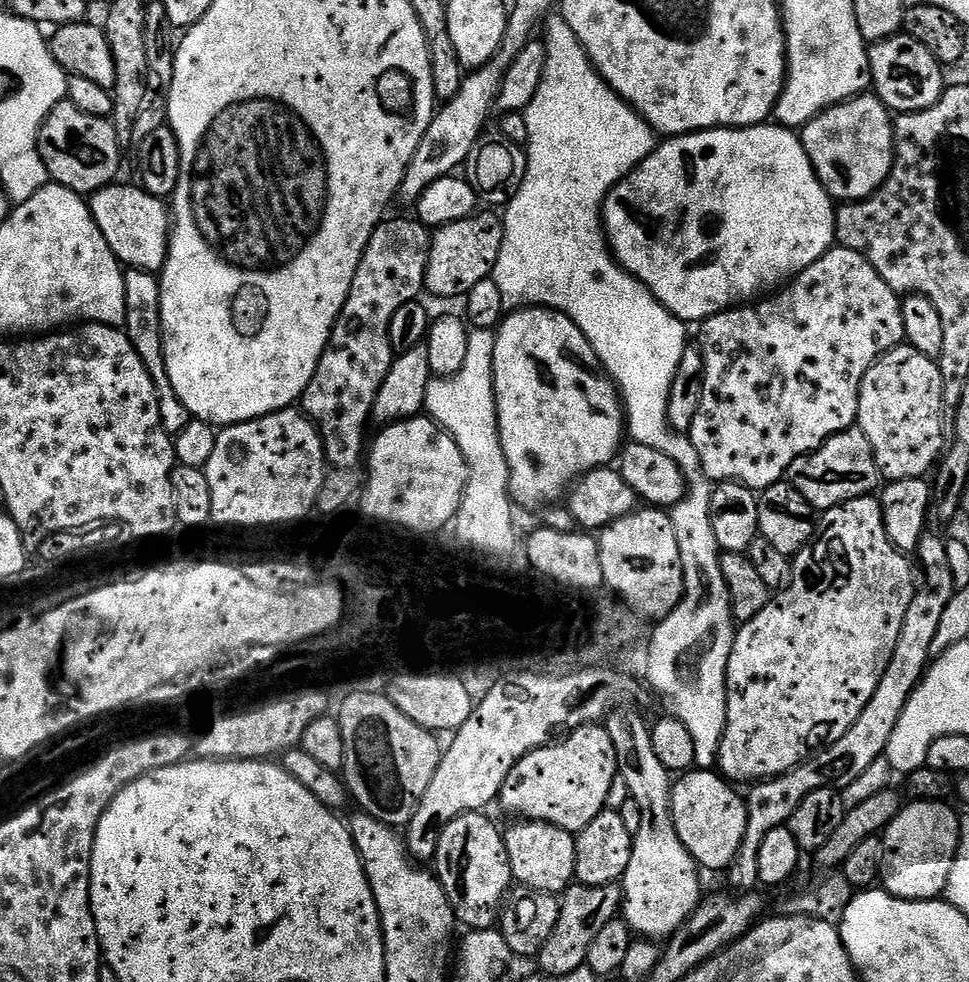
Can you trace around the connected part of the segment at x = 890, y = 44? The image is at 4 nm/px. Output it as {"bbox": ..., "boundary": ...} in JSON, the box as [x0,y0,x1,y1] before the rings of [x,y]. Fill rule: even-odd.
{"bbox":[868,34,946,114],"boundary":[[[897,34],[886,40],[877,40],[868,48],[868,74],[874,94],[884,107],[896,114],[921,112],[940,101],[946,87],[945,69],[940,61],[906,34]]]}

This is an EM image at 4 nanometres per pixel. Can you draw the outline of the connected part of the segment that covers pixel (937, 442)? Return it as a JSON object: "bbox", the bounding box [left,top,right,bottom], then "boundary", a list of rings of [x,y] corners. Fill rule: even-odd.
{"bbox":[858,346,946,481],"boundary":[[[907,346],[885,352],[862,378],[858,427],[866,434],[877,473],[885,481],[918,480],[933,471],[946,444],[944,385],[939,363]]]}

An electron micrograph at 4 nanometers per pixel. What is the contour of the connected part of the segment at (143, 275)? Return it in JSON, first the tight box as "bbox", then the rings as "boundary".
{"bbox":[124,269,190,434],"boundary":[[[127,269],[124,275],[128,312],[125,316],[124,331],[134,350],[142,358],[146,370],[156,387],[156,396],[160,399],[160,425],[165,432],[175,434],[187,426],[190,419],[180,399],[174,394],[170,386],[170,378],[166,374],[164,365],[164,341],[160,334],[160,302],[158,299],[158,280],[151,272],[139,269]]]}

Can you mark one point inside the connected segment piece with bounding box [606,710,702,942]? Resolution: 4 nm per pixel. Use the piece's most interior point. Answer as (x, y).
(660, 889)

